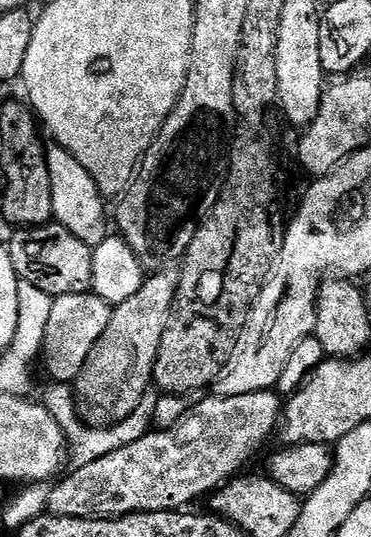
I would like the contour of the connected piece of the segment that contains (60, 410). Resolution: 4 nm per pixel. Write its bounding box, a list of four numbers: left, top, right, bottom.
[42,382,159,470]

